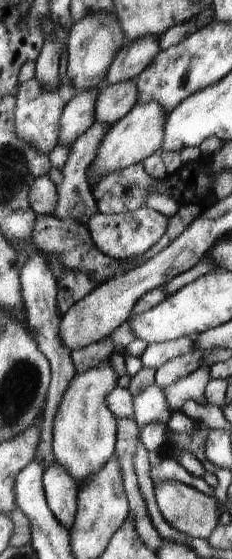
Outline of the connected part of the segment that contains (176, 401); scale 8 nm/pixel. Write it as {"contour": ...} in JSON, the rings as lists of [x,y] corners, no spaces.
{"contour":[[[202,365],[190,375],[181,377],[162,389],[166,403],[170,407],[170,413],[181,410],[183,405],[189,401],[206,404],[204,389],[206,389],[206,383],[211,379],[208,367],[210,365]]]}

